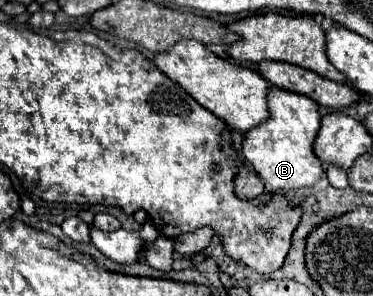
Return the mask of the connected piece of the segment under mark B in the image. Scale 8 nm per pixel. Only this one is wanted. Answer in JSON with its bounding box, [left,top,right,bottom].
[242,87,324,195]

